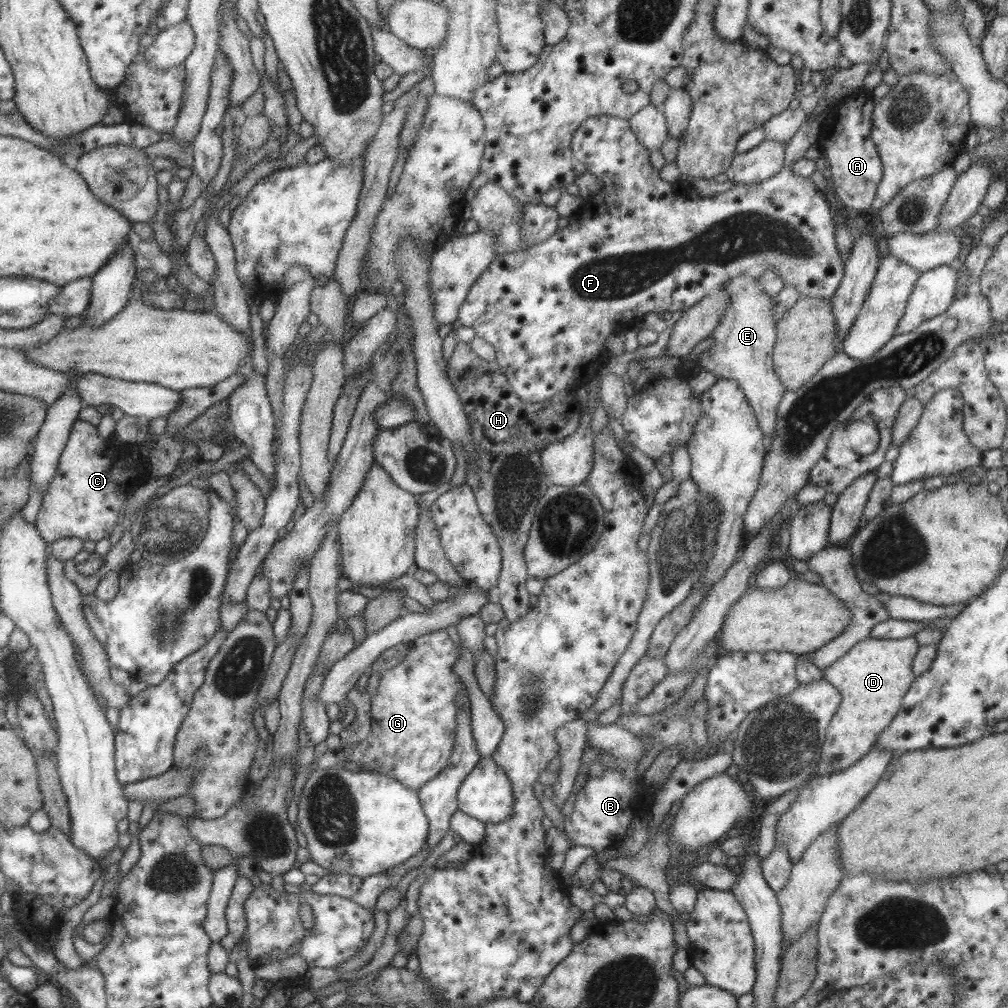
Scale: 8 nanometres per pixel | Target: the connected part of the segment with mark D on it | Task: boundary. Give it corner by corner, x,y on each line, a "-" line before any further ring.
912,636
893,640
867,637
822,671
823,678
837,689
841,700
828,722
812,774
825,776
842,771
871,750
880,732
900,710
901,699
914,681
911,665
918,648

